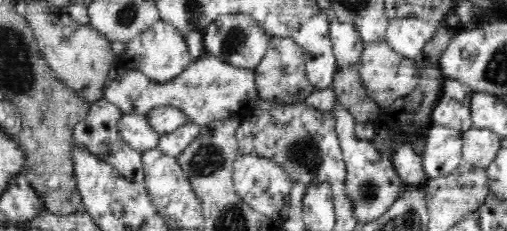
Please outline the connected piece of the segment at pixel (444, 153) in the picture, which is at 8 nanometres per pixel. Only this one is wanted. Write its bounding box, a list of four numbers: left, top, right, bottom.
[422,123,462,178]

